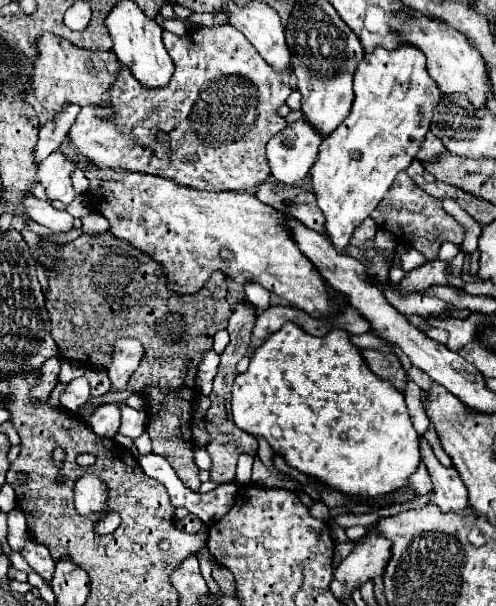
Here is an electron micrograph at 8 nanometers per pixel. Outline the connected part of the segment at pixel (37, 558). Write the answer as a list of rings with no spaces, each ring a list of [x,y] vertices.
[[[27,536],[21,556],[47,584],[51,582],[51,578],[55,574],[55,558],[51,558],[51,552],[47,552],[47,546],[43,546],[41,542],[35,542],[35,538]]]

